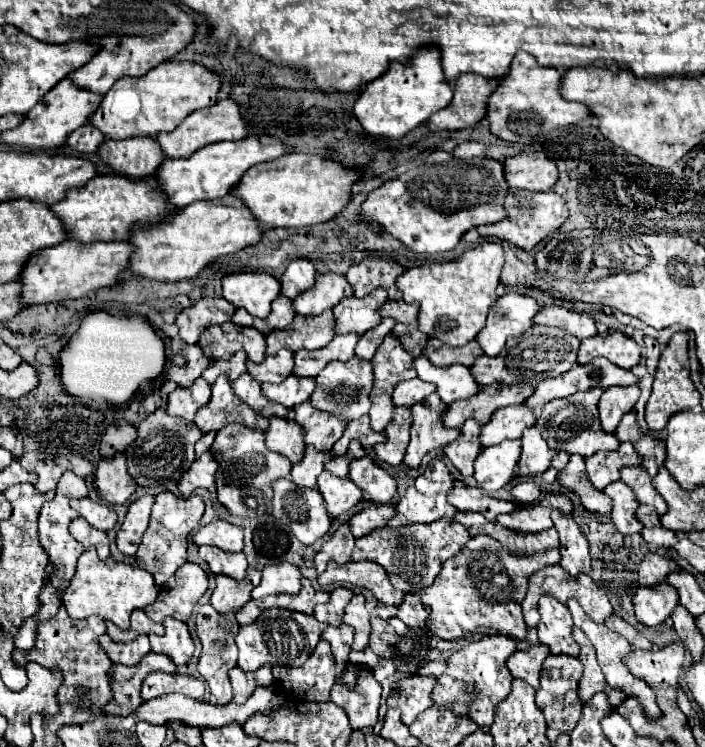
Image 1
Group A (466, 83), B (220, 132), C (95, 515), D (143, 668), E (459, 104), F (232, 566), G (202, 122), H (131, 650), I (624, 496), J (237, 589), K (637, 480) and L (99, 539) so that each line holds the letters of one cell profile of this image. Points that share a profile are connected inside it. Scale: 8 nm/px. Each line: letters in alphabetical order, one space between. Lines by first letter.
A E
B G
C
D
F
H
I
J
K
L

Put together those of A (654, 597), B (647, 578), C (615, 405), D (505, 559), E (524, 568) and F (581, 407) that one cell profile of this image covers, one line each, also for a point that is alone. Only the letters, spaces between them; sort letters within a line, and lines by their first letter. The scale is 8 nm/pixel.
A
B
C
D E
F

